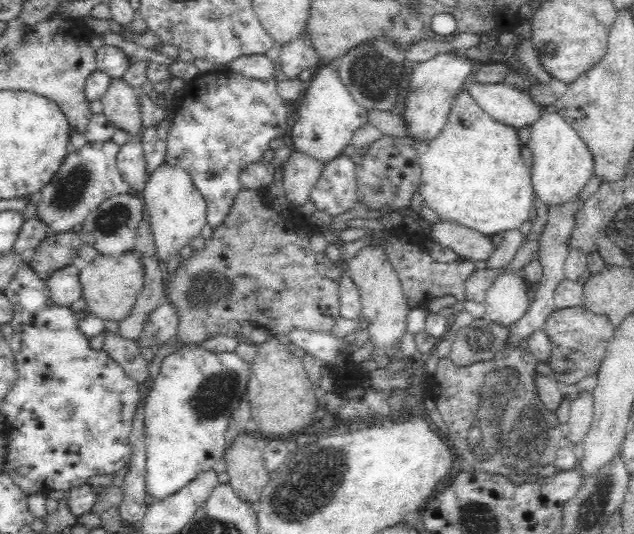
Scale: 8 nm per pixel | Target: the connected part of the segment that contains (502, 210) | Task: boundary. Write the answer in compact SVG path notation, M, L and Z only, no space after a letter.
M468 91L456 95L442 131L428 145L427 151L419 156L421 182L419 193L425 204L439 218L479 231L485 236L516 229L527 221L534 207L535 191L531 182L531 169L522 161L522 143L516 128L492 119Z

